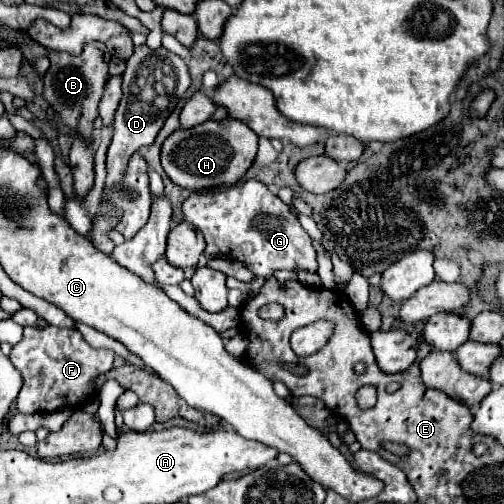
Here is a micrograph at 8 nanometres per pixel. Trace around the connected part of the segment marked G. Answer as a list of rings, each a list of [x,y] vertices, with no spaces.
[[[249,179],[239,185],[231,185],[225,191],[191,193],[183,203],[183,219],[203,233],[207,243],[205,255],[241,261],[257,277],[271,277],[273,271],[277,269],[317,271],[317,251],[313,247],[309,233],[299,225],[299,219],[291,213],[291,207],[285,205],[277,195],[269,193],[269,189],[255,179]]]

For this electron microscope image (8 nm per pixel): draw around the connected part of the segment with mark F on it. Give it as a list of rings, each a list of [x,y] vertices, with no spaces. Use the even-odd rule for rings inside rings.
[[[47,325],[43,329],[25,327],[23,339],[13,345],[11,363],[23,375],[23,387],[17,397],[21,413],[51,413],[59,409],[79,409],[97,375],[111,371],[115,353],[91,347],[76,328]]]

